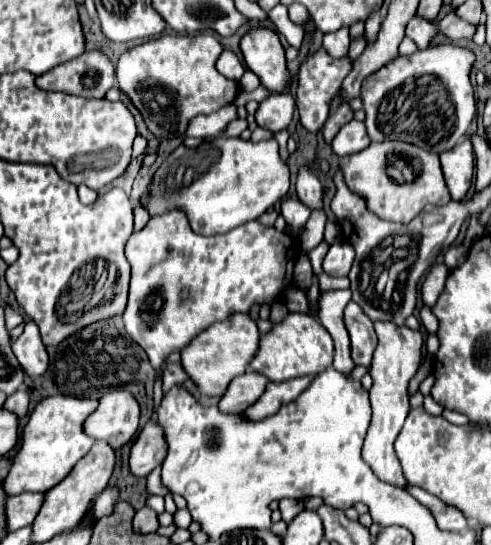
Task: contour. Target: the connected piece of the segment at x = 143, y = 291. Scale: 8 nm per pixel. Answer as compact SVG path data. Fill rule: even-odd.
M175 209L151 217L141 231L135 231L125 245L125 255L131 263L129 301L123 313L125 329L129 337L145 349L151 365L157 369L173 349L187 347L211 323L223 321L235 311L249 311L253 303L271 303L273 297L281 297L293 279L293 265L299 257L299 243L291 235L279 233L275 227L261 225L259 221L239 225L223 235L197 235L189 227L187 215ZM151 293L159 293L163 303L157 301L155 305L147 305L147 297Z

